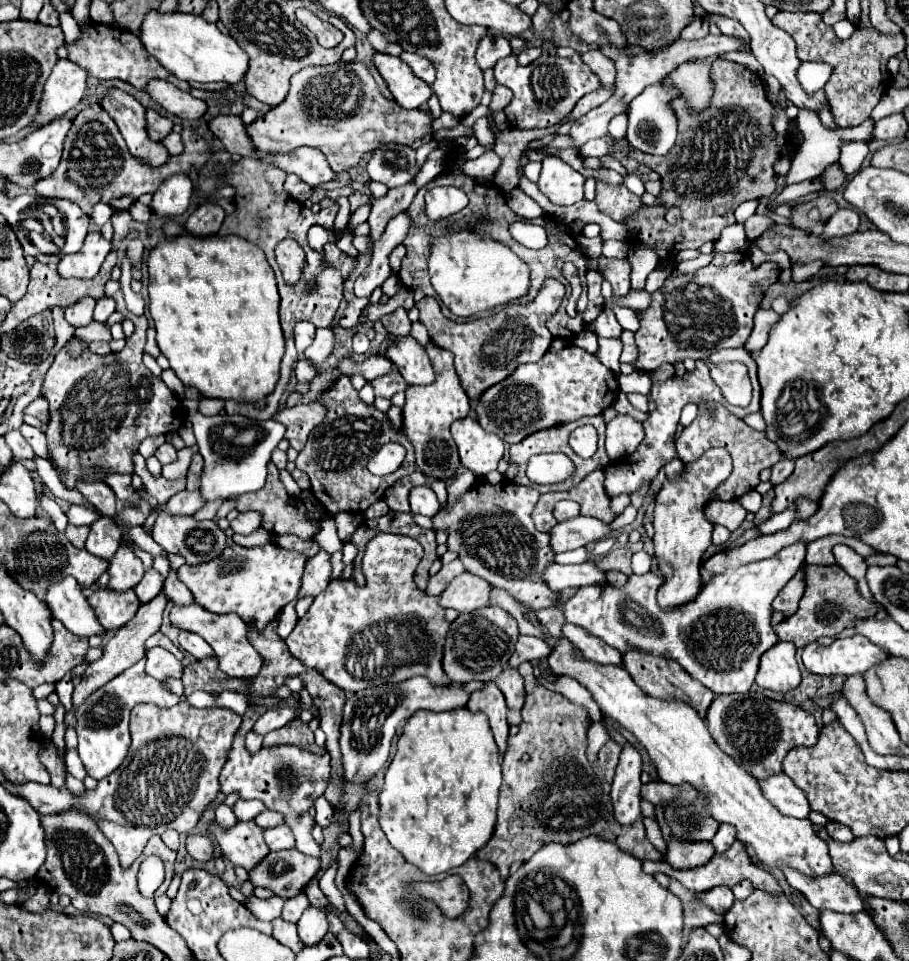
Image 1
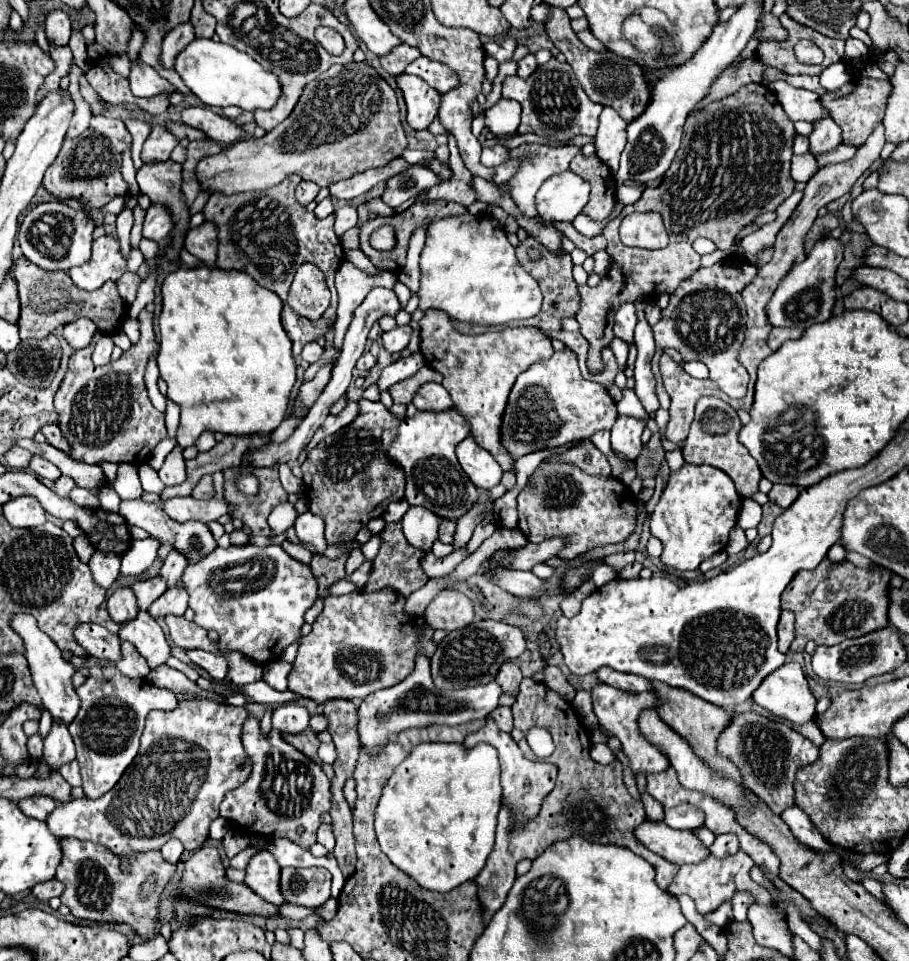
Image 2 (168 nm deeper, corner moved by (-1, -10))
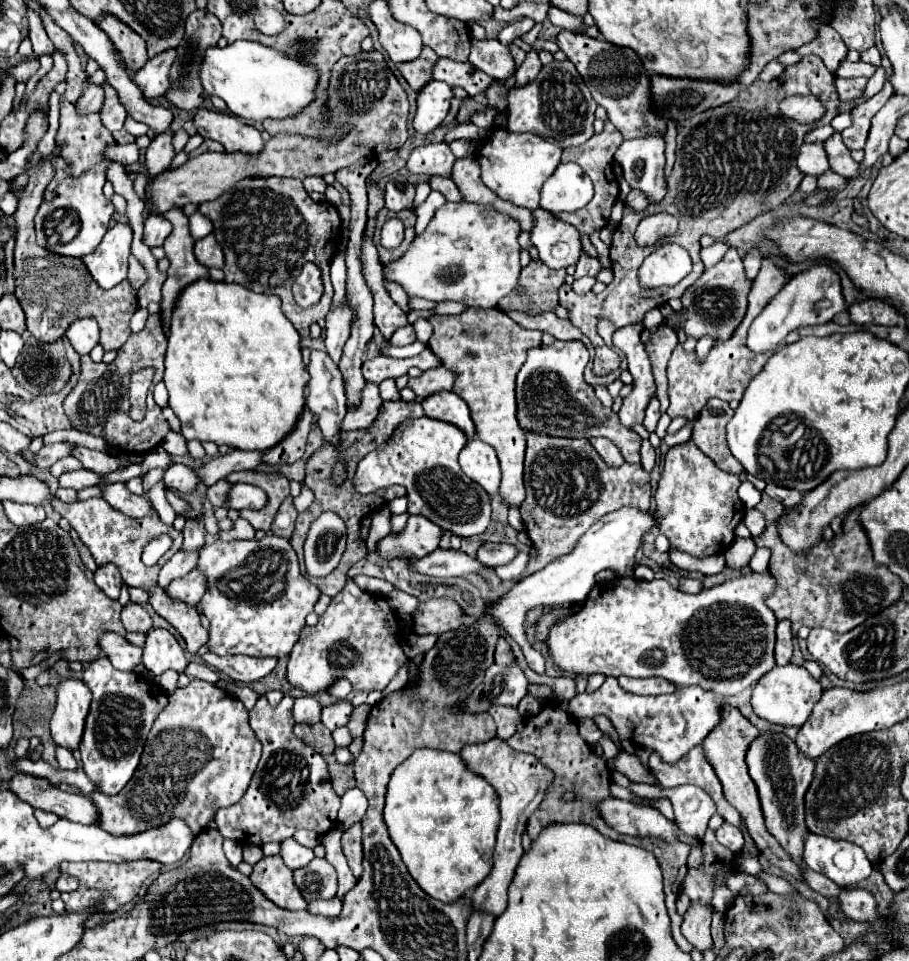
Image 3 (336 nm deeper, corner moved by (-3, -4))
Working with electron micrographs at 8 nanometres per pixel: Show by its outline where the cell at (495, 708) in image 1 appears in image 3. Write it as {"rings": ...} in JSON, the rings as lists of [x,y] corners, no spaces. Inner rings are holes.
{"rings":[[[491,739],[483,745],[465,745],[463,747],[463,763],[479,777],[483,777],[489,785],[493,785],[495,793],[499,795],[499,831],[497,831],[497,845],[495,845],[495,855],[493,855],[493,869],[487,875],[487,879],[473,891],[471,897],[471,907],[473,911],[481,913],[491,913],[493,917],[499,917],[507,909],[507,887],[513,879],[515,867],[523,855],[521,847],[521,833],[525,831],[527,823],[527,811],[533,801],[533,811],[543,799],[545,789],[551,785],[553,777],[549,769],[543,769],[535,757],[527,753],[515,753],[505,741],[501,739]]]}

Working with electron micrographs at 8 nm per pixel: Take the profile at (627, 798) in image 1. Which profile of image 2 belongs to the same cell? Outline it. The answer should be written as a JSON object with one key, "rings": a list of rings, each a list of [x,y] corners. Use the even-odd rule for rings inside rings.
{"rings":[[[597,685],[591,689],[591,697],[593,697],[593,709],[595,715],[599,719],[599,725],[609,733],[609,735],[617,735],[621,745],[623,745],[623,753],[629,759],[629,767],[633,777],[637,777],[639,773],[647,773],[647,771],[661,771],[665,767],[669,767],[667,759],[657,751],[657,747],[653,747],[647,739],[643,739],[637,731],[637,715],[645,709],[645,707],[655,707],[655,695],[653,693],[637,693],[637,695],[627,695],[615,687],[609,685]]]}

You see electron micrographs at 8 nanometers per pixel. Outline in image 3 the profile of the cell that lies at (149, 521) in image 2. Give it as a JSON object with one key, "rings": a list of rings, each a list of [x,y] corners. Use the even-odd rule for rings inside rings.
{"rings":[[[107,483],[103,485],[101,497],[117,511],[125,513],[127,517],[143,517],[147,515],[153,507],[147,501],[147,497],[139,497],[135,493],[131,493],[123,483]]]}

